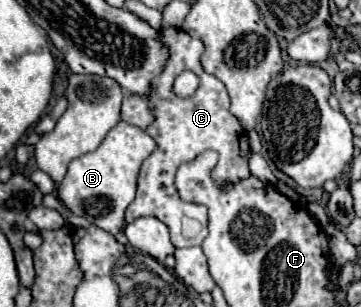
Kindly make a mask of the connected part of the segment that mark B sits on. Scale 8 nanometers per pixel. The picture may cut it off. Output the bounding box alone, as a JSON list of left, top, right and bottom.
[56,121,154,235]

